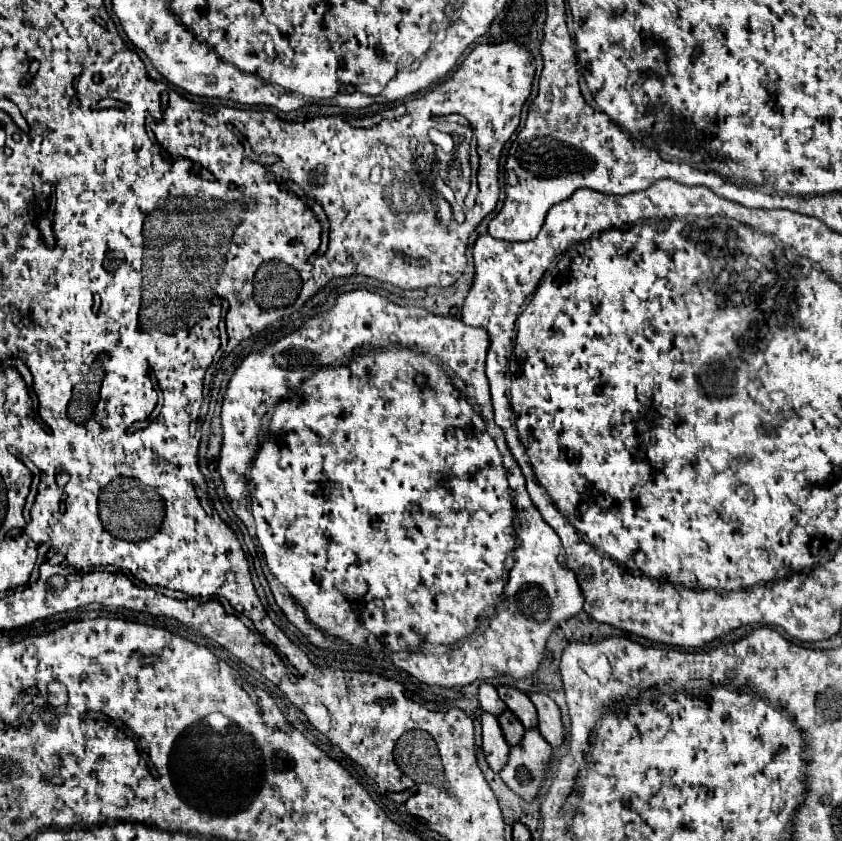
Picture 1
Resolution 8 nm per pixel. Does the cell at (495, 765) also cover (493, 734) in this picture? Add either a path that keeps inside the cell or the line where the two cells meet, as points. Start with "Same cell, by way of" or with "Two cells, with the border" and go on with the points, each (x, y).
Same cell, by way of (498, 750)

